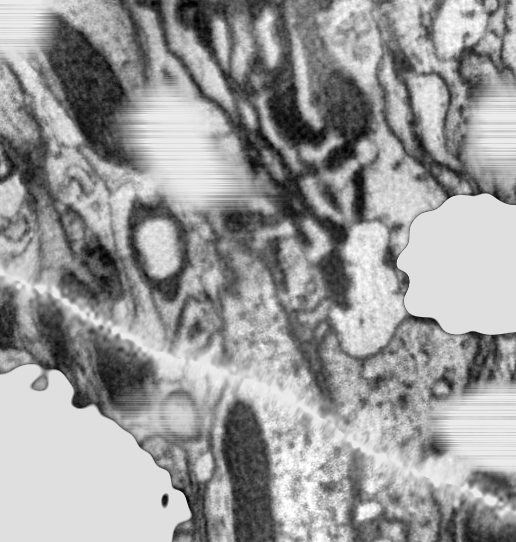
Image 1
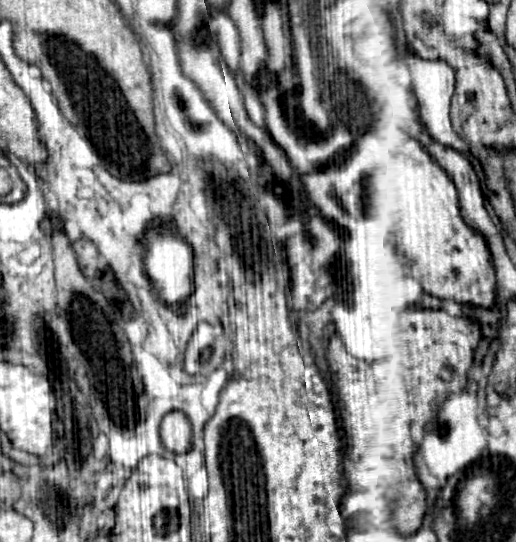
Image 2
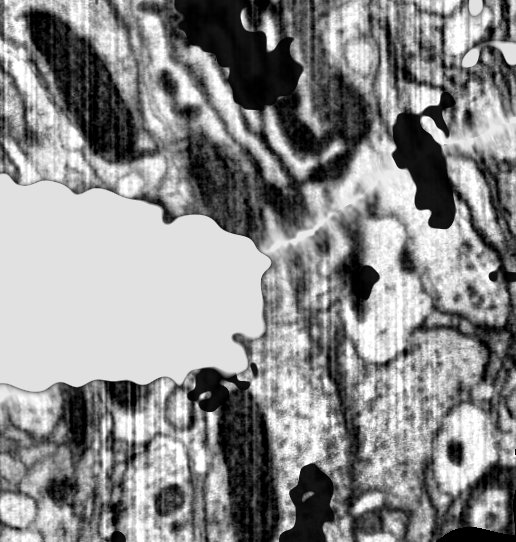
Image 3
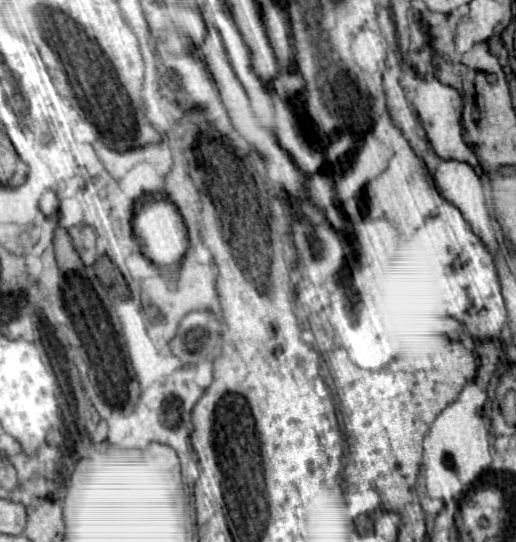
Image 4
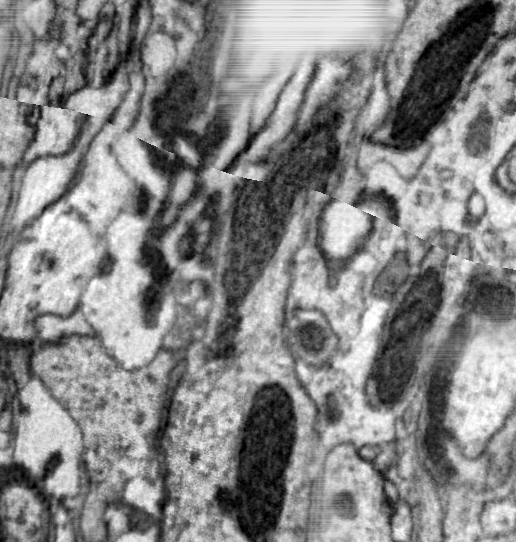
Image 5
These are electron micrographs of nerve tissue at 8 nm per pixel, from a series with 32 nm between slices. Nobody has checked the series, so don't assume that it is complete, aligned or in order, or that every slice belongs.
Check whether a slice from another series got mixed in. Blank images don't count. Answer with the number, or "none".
none

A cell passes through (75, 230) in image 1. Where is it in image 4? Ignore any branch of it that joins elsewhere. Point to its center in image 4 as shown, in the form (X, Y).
(84, 239)

